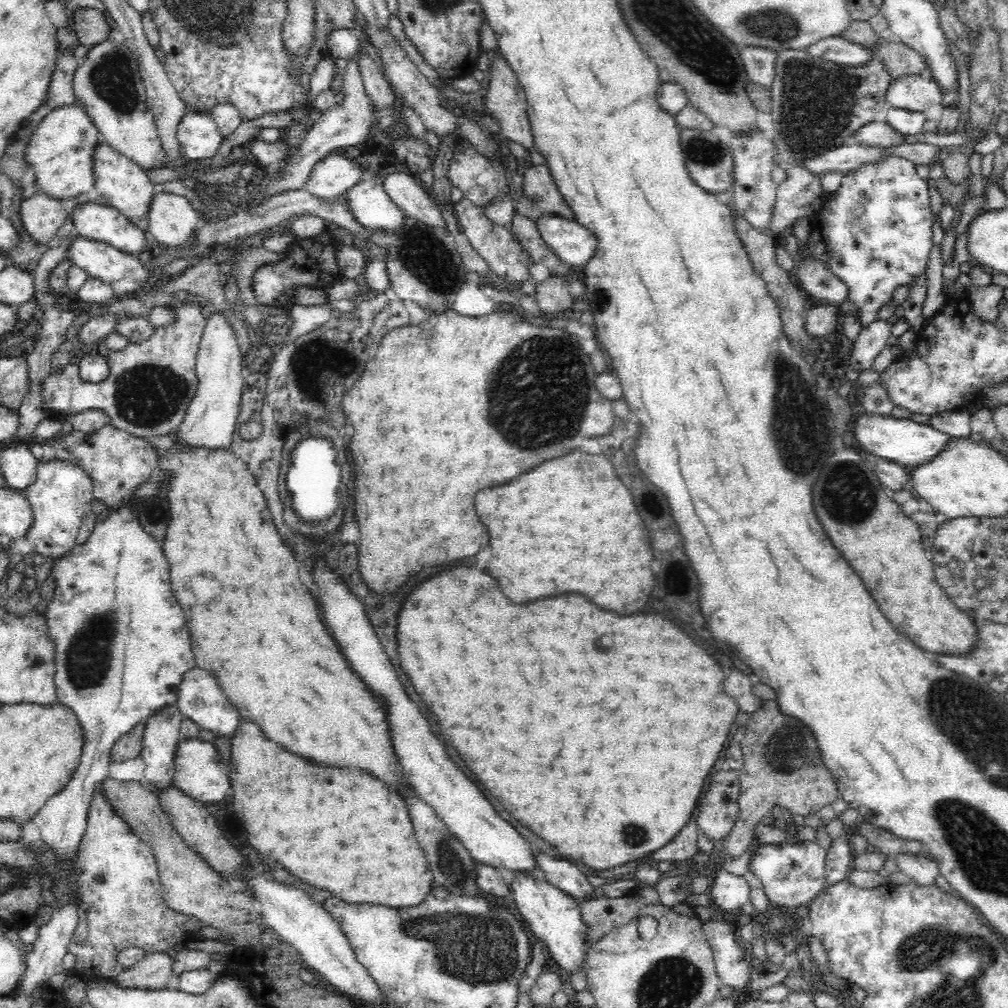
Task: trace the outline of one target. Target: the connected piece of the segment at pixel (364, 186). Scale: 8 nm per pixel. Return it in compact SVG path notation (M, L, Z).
M374 173L369 174L346 193L346 197L348 197L348 201L350 201L350 209L352 209L354 217L356 217L356 219L362 223L362 226L365 226L371 233L374 231L398 232L402 229L402 226L406 224L406 218L408 216L394 203L392 197L386 193L383 186L383 178L376 181L375 177L376 175L374 175Z

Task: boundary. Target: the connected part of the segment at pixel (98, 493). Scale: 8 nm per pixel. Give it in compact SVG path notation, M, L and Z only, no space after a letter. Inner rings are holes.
M109 423L96 433L79 435L76 430L57 439L53 445L57 460L80 466L94 481L93 495L110 510L122 505L122 500L130 496L152 471L159 469L159 449L148 440L136 437Z

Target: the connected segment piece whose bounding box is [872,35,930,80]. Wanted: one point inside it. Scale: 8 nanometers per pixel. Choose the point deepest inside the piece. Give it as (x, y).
(902, 60)

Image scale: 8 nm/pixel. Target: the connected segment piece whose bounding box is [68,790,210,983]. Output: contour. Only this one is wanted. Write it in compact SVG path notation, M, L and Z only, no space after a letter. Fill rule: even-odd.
M96 790L92 795L92 800L90 801L88 807L88 818L87 818L87 828L82 840L80 840L80 850L78 850L78 860L76 860L76 888L78 888L77 893L77 908L79 920L77 927L75 928L74 937L71 939L71 944L69 945L68 952L74 955L74 966L70 969L72 974L82 980L82 982L94 982L98 978L112 979L114 980L122 971L122 964L118 961L118 954L122 953L126 948L130 946L136 946L137 948L142 948L146 950L147 953L166 953L166 950L170 948L176 948L176 946L186 945L186 942L190 940L202 940L205 935L209 935L209 928L205 926L204 921L200 920L196 916L186 916L180 912L175 912L174 909L170 909L163 900L161 896L161 883L159 880L159 874L157 872L157 864L153 850L142 842L139 836L133 833L133 830L128 826L127 822L118 817L117 814L112 810L112 807L106 802L106 799L99 794L99 790ZM201 928L207 929L206 934L200 933Z

